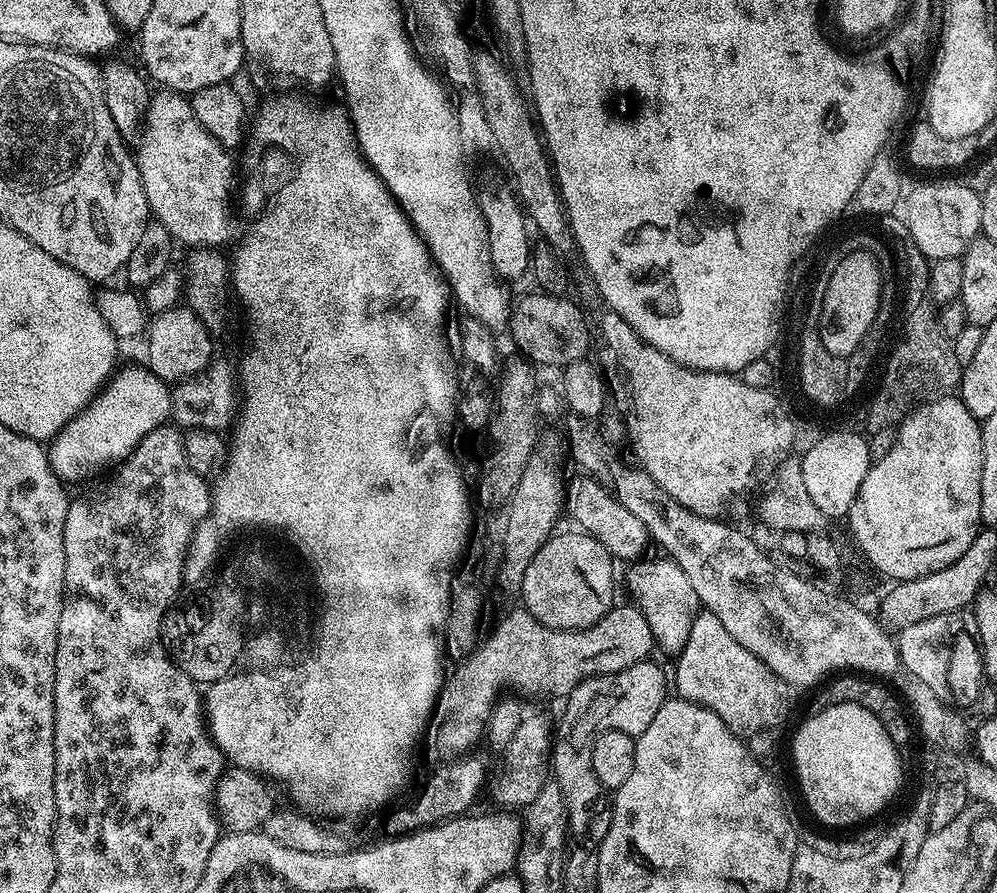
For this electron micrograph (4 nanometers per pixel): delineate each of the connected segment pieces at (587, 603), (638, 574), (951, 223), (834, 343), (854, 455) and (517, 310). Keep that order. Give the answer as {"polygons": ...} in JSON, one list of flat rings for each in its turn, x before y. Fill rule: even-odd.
{"polygons":[[[557,531,549,536,538,554,530,558,518,593,519,599,524,599,521,600,523,607,547,628,588,628,597,624,614,606,612,595,616,592,616,580,618,584,618,572,616,576,612,569,614,557,594,536,571,531]],[[669,558,662,560,637,559,627,565,628,573,623,573,622,580,628,583,628,592,632,595,631,603,639,608,652,631,657,645,666,651,679,654,690,638,690,626,694,626,697,612,692,609,694,586,686,578,680,565]],[[912,182,903,187,901,194,894,203,891,215,904,224,909,237,929,261,938,258,963,257,965,250,973,240,979,237,981,226,981,198,971,185,956,182]],[[869,252,848,253,836,268,836,276,832,276,832,287,828,289,828,299,822,300,819,334,822,346,830,352,852,352,860,336,864,336,864,328,868,328,868,320,872,320,872,312,876,312,876,292,880,292,880,276,876,276,875,255]],[[844,430,848,432,828,432,821,440,816,440,800,460,800,469,802,470,802,482,806,482,806,494,810,494,810,499,814,501,814,506,822,510,822,514,829,518,847,517,852,508,854,498,866,478,868,469,872,467,874,461,870,450,868,449,868,440,860,437,856,430]],[[534,290,534,293,524,294,513,301,506,330,521,351,519,353,531,363,563,368,587,357,590,334,586,318,581,308,568,299]]]}

